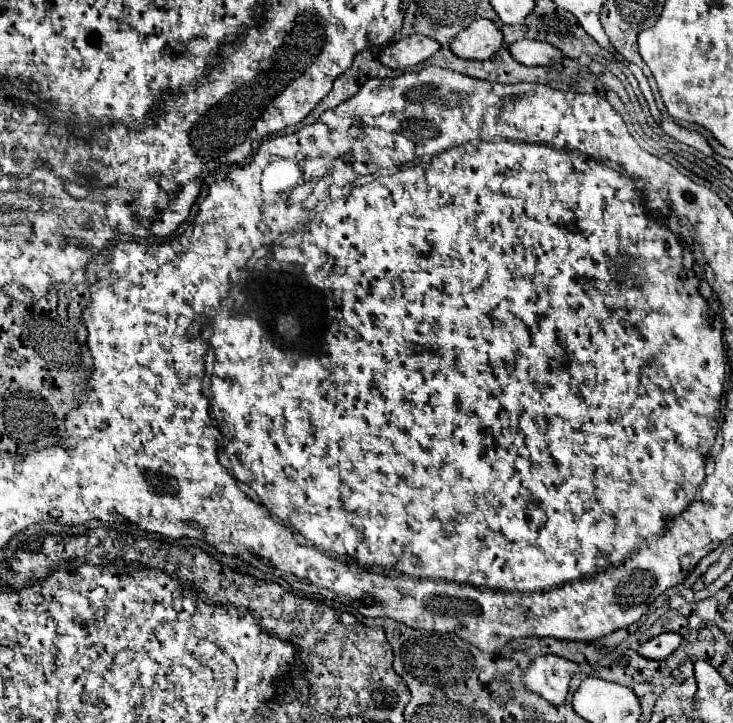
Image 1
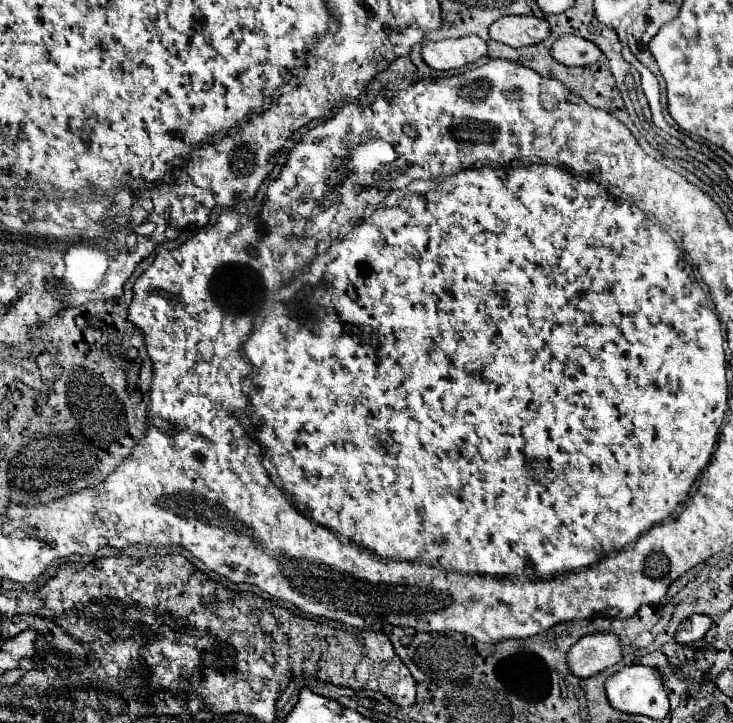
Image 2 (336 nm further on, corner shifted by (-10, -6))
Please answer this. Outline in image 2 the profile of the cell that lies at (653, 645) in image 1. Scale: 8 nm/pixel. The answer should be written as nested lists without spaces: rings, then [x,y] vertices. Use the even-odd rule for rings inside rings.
[[[693,614],[685,622],[681,622],[681,626],[675,634],[675,640],[681,644],[691,644],[691,642],[703,638],[703,634],[709,630],[711,622],[713,622],[713,618],[707,614]]]

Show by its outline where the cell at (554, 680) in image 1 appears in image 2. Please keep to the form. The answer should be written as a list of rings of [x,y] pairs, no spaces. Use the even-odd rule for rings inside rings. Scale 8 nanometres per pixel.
[[[593,632],[583,636],[567,656],[571,672],[579,678],[589,678],[617,664],[623,658],[621,640],[613,632]]]

